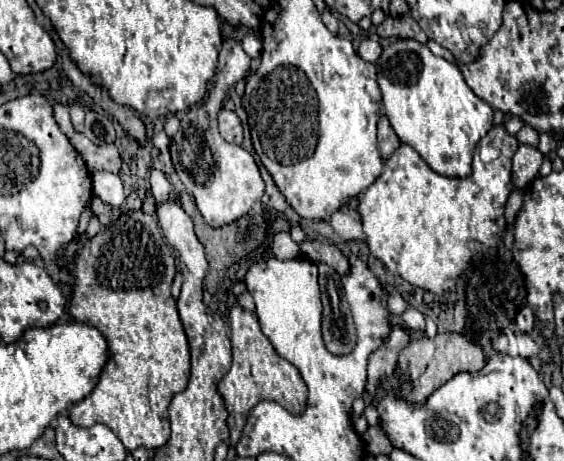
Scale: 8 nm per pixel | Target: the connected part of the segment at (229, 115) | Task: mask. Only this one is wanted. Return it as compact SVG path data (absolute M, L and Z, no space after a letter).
M221 110L219 112L219 132L231 144L243 144L243 126L235 112Z

